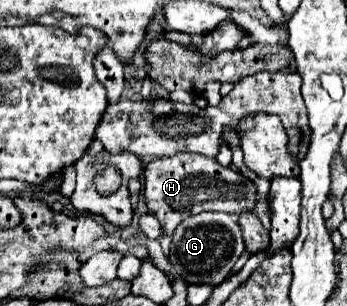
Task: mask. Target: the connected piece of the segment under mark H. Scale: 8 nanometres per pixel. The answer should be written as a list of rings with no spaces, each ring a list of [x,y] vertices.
[[[184,151],[172,157],[152,159],[144,167],[144,201],[150,213],[158,217],[162,235],[172,235],[186,217],[202,211],[222,211],[234,215],[252,211],[258,203],[258,191],[250,179],[222,167],[216,159]]]

